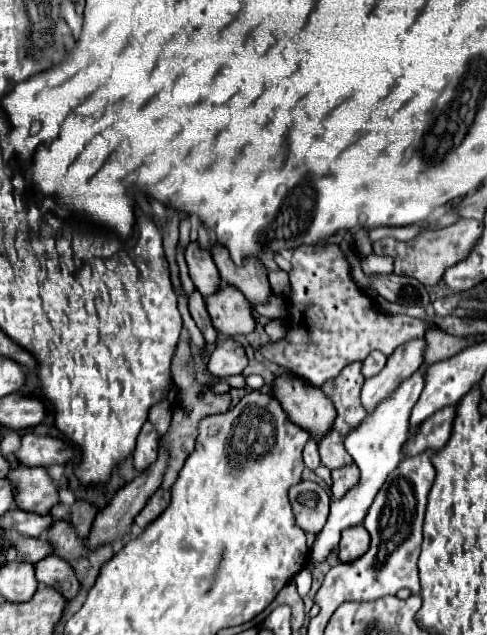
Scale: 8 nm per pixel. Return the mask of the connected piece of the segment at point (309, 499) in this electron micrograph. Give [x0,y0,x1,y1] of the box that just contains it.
[289,482,329,534]

